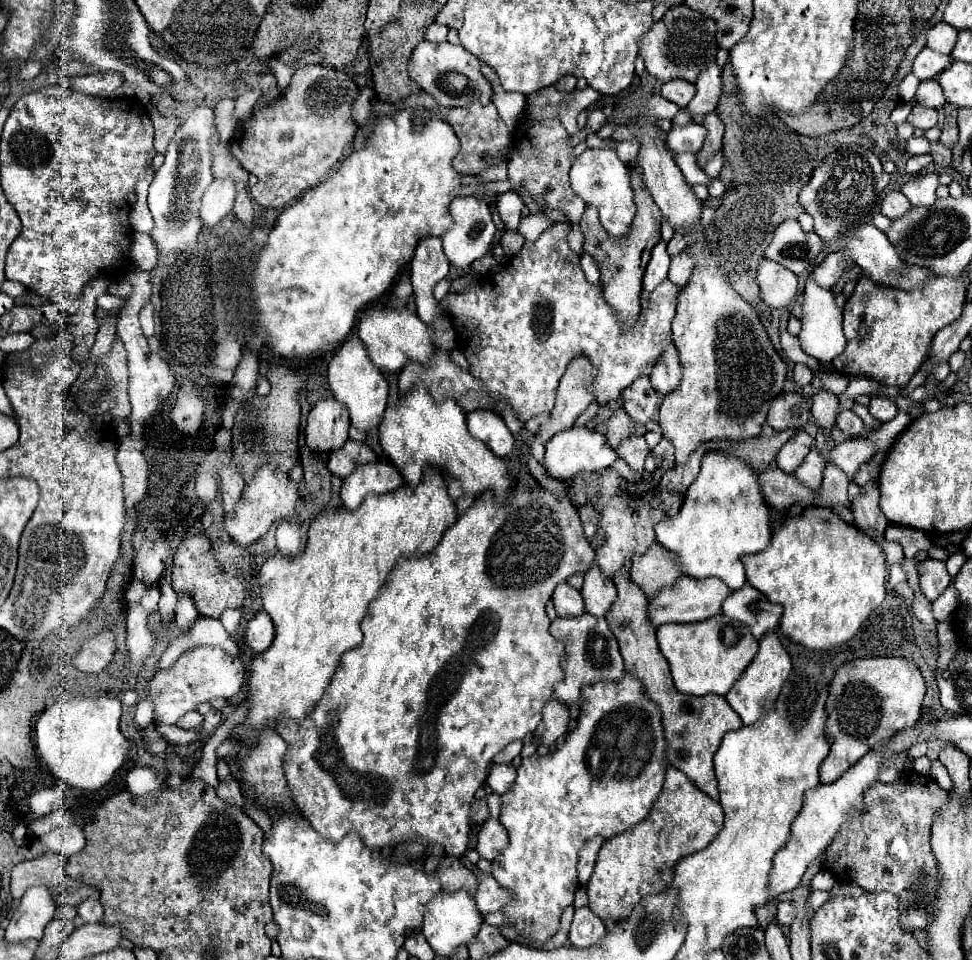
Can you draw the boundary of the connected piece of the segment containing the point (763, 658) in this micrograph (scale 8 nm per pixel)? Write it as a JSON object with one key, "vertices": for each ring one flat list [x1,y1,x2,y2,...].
{"vertices":[[770,631,770,633,766,633,760,639,760,651,756,653,756,657,752,659,752,663,746,667,746,671,740,675,740,679,732,685,732,689,724,697,730,703,730,707,740,715,742,723,744,725,752,725,752,723,756,723,760,719,760,713,772,701,776,701,776,697,778,697,780,689,782,689,782,683,786,681,786,677,790,675,790,671,792,671,790,655,782,647,778,635,774,631]]}

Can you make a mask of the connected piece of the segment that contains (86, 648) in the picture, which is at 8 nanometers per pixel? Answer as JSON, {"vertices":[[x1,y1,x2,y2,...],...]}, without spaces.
{"vertices":[[104,629,80,647,72,663,82,673,100,673,112,661,114,651,116,651,116,635,110,629]]}

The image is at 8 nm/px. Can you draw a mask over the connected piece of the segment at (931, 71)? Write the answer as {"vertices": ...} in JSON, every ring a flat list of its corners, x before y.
{"vertices":[[926,47,916,57,914,67,912,67,912,73,920,81,926,81,926,79,938,77,946,67,950,67,950,57,948,55,942,55,942,53,936,53,936,51,932,51,932,49]]}

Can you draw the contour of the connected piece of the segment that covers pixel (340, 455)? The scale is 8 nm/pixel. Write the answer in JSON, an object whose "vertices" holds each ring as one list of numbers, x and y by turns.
{"vertices":[[346,441,344,447,340,447,340,449,336,449,336,451,330,453,330,457,328,457,328,469,334,475,338,475,338,477,346,477,358,465,366,465,370,461,376,461,376,455,374,455,374,451,366,443]]}

